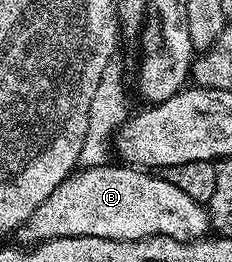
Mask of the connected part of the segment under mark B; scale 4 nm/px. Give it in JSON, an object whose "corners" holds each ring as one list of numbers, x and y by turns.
{"corners":[[101,165,77,169,40,205,23,228,23,242,35,245,58,237,106,237,107,239,145,239,151,235,165,235,175,239,203,239,210,231,208,208,203,203,186,197,178,185,166,181,159,174,131,165]]}

